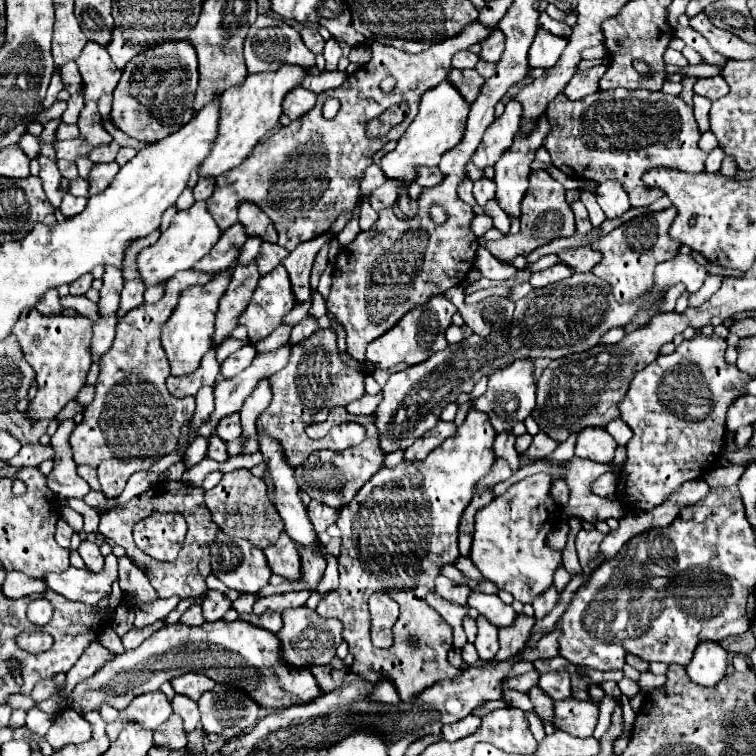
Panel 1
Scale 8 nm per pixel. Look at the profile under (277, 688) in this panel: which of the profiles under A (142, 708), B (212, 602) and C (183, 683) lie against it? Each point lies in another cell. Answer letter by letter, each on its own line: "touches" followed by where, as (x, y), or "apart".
A: touches (138, 695)
B: touches (213, 621)
C: touches (197, 673)

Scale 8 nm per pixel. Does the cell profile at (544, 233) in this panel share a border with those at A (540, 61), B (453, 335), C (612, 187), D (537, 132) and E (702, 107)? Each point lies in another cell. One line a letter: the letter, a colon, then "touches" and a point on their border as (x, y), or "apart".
A: apart
B: apart
C: apart
D: touches (525, 194)
E: apart

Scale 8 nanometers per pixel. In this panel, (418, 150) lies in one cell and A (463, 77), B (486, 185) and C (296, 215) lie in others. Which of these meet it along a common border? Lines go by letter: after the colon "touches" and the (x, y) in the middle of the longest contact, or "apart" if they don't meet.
A: touches (458, 91)
B: apart
C: touches (431, 87)

